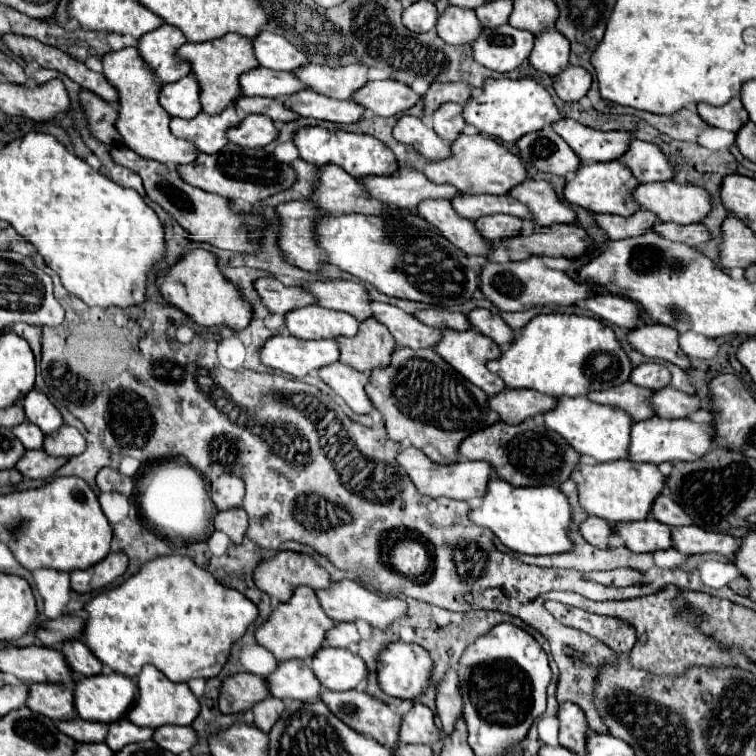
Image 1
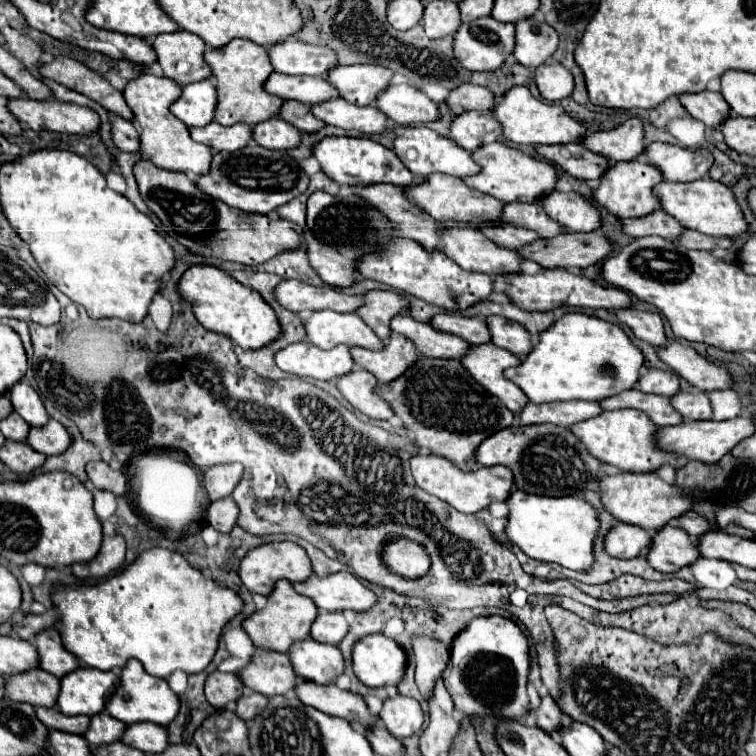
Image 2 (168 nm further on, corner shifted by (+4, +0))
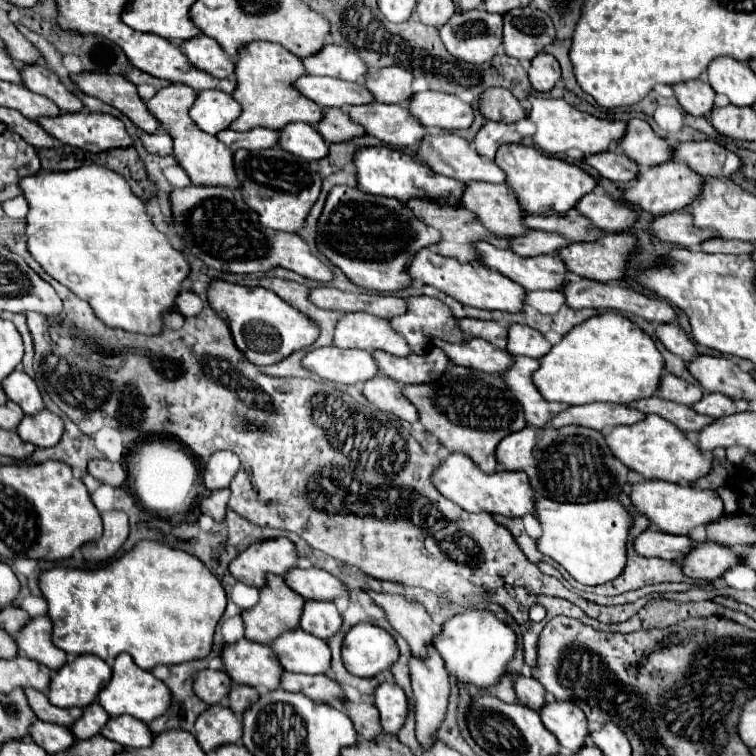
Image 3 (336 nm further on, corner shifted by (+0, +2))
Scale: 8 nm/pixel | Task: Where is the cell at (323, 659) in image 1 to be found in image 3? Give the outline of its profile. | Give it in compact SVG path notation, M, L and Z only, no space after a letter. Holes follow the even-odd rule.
M302 629L284 631L284 635L278 635L270 647L276 651L278 663L284 671L316 675L324 673L330 667L330 649L326 641Z

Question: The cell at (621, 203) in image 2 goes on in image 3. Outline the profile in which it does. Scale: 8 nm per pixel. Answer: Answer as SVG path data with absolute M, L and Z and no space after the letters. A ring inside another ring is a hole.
M668 161L656 167L642 169L636 181L632 183L632 187L626 187L624 199L642 211L648 211L652 215L664 215L664 213L686 209L694 201L694 197L700 195L702 185L704 185L704 179L696 175L686 163Z

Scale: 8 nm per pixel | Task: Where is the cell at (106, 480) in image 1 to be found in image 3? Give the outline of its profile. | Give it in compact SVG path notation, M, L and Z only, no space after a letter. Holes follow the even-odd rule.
M98 457L98 459L90 459L88 461L88 473L102 481L102 483L108 483L112 487L122 487L124 479L126 479L126 471L122 467L122 463L112 463L104 457Z

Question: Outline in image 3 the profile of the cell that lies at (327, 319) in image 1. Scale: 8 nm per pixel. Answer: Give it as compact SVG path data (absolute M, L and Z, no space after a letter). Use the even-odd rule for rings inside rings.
M346 313L334 335L334 345L340 349L364 349L364 351L388 351L396 357L408 357L412 349L406 339L396 333L388 319L370 315L370 313Z

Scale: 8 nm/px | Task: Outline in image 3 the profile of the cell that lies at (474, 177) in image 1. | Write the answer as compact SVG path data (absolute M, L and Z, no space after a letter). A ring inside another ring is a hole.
M502 145L496 153L496 165L506 173L506 183L518 195L522 209L534 215L564 215L576 207L576 201L580 201L588 191L594 191L598 185L596 179L578 165L544 155L536 147L526 145Z

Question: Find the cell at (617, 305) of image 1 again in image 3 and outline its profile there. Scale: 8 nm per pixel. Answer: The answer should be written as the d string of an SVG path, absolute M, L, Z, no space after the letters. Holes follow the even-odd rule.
M676 323L658 325L656 335L658 335L658 339L666 345L668 351L672 351L674 355L682 357L686 363L690 363L692 359L696 359L698 351L696 351L694 341L692 341Z

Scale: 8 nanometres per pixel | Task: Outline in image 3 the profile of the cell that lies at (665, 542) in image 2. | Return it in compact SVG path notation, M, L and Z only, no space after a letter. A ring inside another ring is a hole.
M696 543L694 549L680 561L684 575L694 579L720 579L728 569L742 565L740 555L730 547L716 543Z

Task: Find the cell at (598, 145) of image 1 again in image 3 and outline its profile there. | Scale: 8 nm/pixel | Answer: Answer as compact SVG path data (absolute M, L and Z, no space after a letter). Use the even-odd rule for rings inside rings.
M632 119L628 131L618 143L618 149L634 159L640 167L654 167L672 159L672 147L666 139L658 137L644 119Z

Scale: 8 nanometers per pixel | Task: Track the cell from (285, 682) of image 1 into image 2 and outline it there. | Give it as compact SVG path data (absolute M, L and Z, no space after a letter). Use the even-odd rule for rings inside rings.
M256 649L252 661L240 671L240 679L250 691L262 693L266 697L286 695L288 691L294 691L298 683L290 657L264 649Z

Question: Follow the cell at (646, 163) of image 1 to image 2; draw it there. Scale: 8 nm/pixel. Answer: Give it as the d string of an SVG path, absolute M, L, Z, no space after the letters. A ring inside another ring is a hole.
M650 143L642 155L656 165L668 181L696 181L706 177L712 155L706 149L684 149L668 143Z

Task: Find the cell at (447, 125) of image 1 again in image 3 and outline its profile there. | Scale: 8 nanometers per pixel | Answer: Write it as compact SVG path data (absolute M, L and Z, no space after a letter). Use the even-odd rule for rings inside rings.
M488 121L474 139L474 149L488 161L494 161L494 155L500 145L504 143L522 143L522 135L516 131L514 125Z

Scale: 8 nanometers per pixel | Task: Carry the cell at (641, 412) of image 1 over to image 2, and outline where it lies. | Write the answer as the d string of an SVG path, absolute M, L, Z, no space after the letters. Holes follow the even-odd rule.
M630 389L630 391L618 393L616 397L608 397L604 401L598 401L598 403L602 409L622 409L622 407L638 409L638 411L646 413L654 421L654 425L658 425L658 427L678 425L682 421L680 413L674 411L668 397L642 393L640 389Z

